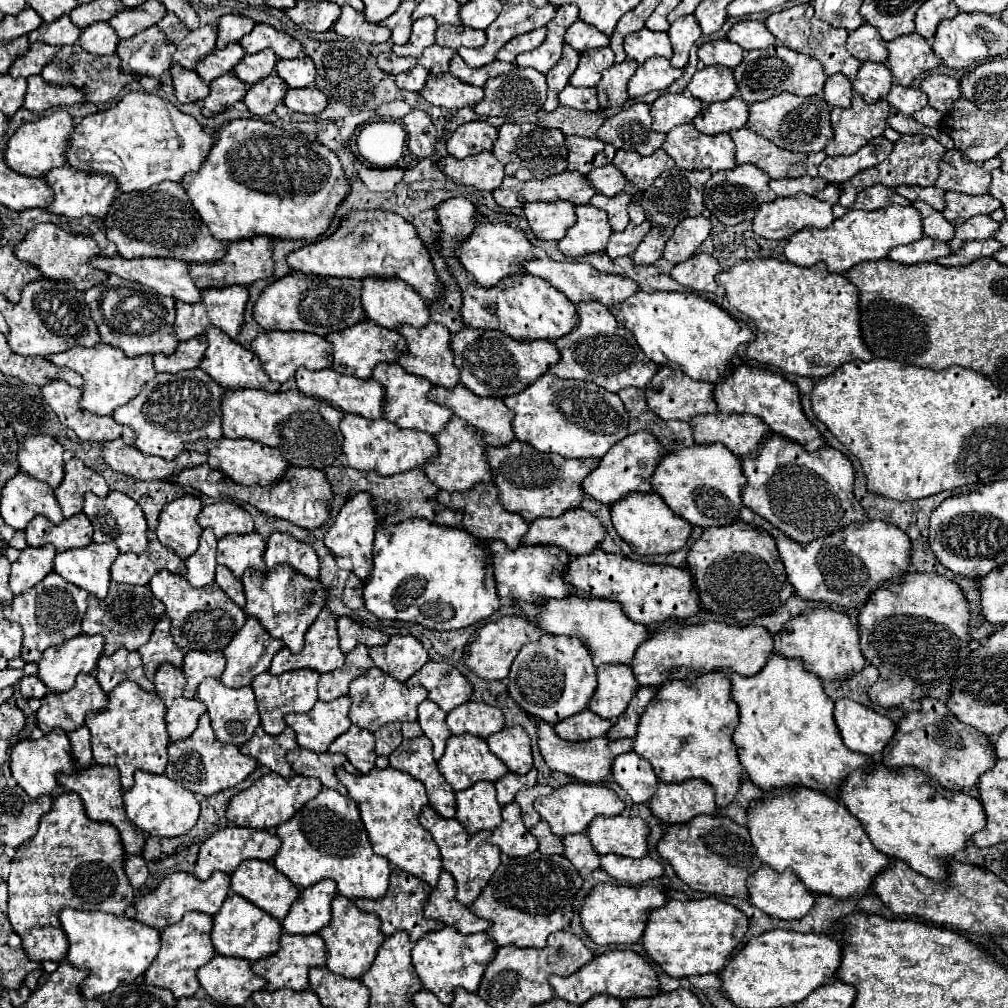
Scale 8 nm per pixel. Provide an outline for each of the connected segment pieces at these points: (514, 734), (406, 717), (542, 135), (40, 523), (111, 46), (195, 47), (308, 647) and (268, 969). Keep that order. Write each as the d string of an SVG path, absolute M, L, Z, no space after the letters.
M505 727L487 739L489 749L507 765L511 773L527 775L533 769L531 741L521 727Z
M371 667L371 671L367 671L365 675L361 675L359 679L353 679L353 683L349 687L349 697L351 697L349 719L355 725L375 733L377 729L381 729L387 723L417 721L417 707L419 707L419 703L423 703L427 699L427 691L421 685L407 687L405 683L387 675L385 671Z
M503 123L499 127L499 137L493 147L493 155L503 163L505 175L517 177L521 181L529 179L545 179L549 175L565 171L565 159L567 159L567 147L565 147L565 135L557 129L545 129L537 127L533 123Z
M85 513L63 519L61 525L53 525L45 517L37 517L33 519L33 523L29 523L25 535L29 547L55 545L57 553L61 553L77 547L87 547L93 541L93 527Z
M93 23L81 31L79 45L93 55L111 55L119 43L117 33L109 23Z
M167 13L157 23L157 27L167 35L171 43L175 43L177 51L173 53L173 61L185 69L195 69L197 61L215 49L217 31L211 25L203 25L191 31L173 13Z
M321 609L315 623L305 633L305 647L301 653L293 655L283 647L271 661L269 673L281 675L293 669L313 669L319 673L335 671L343 665L345 655L339 649L337 639L337 617L329 609Z
M283 933L281 935L281 951L277 955L271 955L269 959L259 959L259 961L251 963L251 969L259 977L267 979L267 989L277 991L277 989L289 987L293 991L305 991L309 987L307 971L311 967L325 967L325 959L327 959L327 953L325 953L323 939L319 935L315 935L315 933L311 933L311 935Z

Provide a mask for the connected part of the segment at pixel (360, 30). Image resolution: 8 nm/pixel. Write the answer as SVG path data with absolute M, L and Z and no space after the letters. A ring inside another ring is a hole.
M341 7L341 17L335 21L333 29L343 37L353 37L369 43L383 43L391 37L389 27L367 23L365 17L353 7Z

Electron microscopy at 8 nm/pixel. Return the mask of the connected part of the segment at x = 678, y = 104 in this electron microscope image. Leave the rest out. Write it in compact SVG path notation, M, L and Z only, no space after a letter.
M663 93L651 105L653 131L669 133L673 127L691 123L701 111L701 101L689 93Z

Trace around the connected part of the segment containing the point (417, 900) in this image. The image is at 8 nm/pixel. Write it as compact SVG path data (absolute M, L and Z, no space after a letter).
M393 869L391 871L391 883L389 883L389 889L385 893L385 897L377 899L377 901L367 901L367 899L355 899L353 903L365 911L365 913L375 913L379 919L381 919L381 931L389 937L393 935L395 931L407 931L409 933L409 939L415 943L417 939L421 939L425 933L431 933L431 931L437 931L443 927L441 921L431 921L431 919L425 919L423 917L423 907L425 903L429 901L429 885L423 883L421 879L413 877L411 873L405 873L401 869Z

